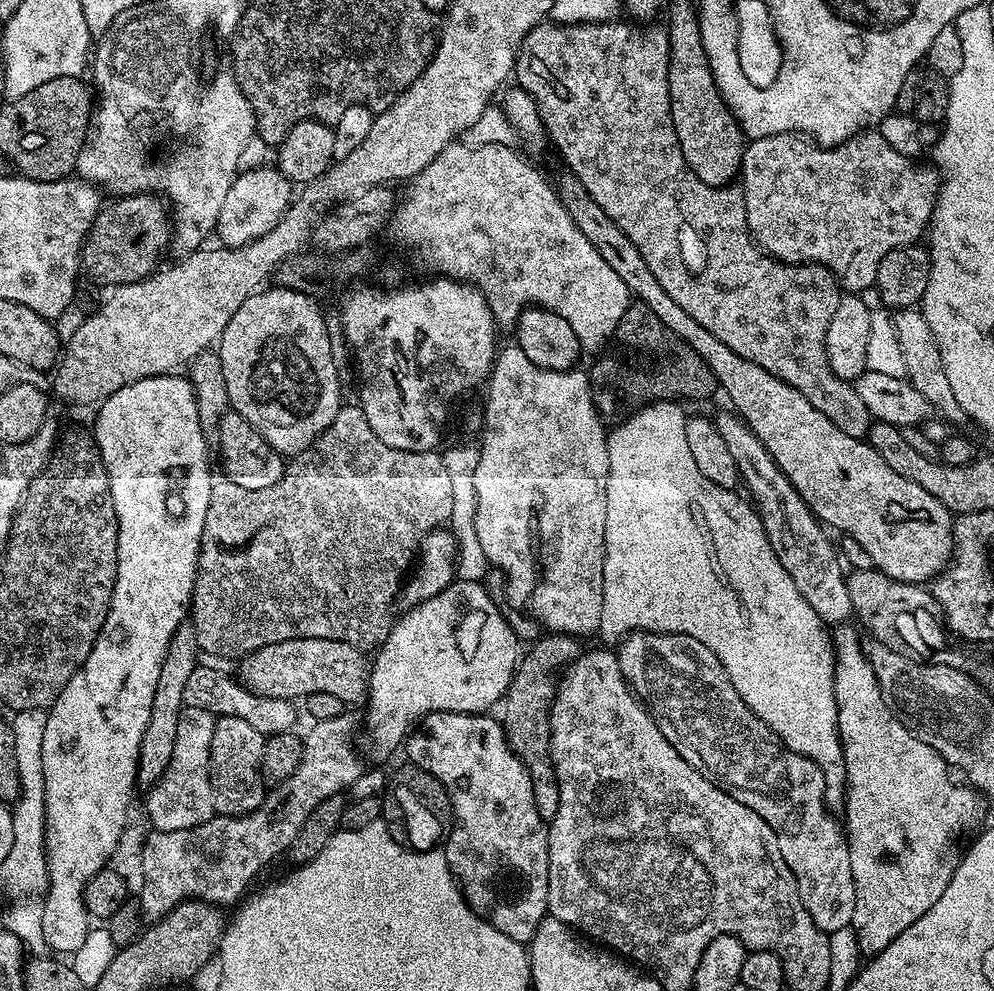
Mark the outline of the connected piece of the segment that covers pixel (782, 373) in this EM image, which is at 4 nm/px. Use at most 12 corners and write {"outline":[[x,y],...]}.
{"outline":[[538,25],[515,83],[658,286],[838,430],[842,289],[678,146],[667,31]]}

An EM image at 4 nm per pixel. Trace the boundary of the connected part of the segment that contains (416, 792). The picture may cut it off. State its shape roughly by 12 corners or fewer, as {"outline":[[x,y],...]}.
{"outline":[[415,766],[383,797],[392,835],[430,852],[453,827],[438,778]]}

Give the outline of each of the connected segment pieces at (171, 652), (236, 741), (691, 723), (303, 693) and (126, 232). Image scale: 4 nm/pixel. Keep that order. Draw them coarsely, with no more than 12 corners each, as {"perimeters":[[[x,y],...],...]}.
{"perimeters":[[[195,625],[168,643],[142,736],[136,782],[151,790],[174,754],[186,682],[201,655]],[[219,717],[210,742],[212,806],[260,809],[266,737]],[[630,632],[624,681],[698,774],[769,823],[814,926],[854,918],[824,771],[698,638]],[[290,638],[243,657],[244,687],[299,701],[368,694],[370,660],[337,640]],[[159,195],[101,207],[82,268],[115,286],[145,280],[174,224]]]}

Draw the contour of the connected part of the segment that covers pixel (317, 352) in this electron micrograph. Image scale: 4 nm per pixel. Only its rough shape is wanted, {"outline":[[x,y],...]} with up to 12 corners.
{"outline":[[265,287],[218,341],[231,411],[285,458],[342,407],[326,312]]}

